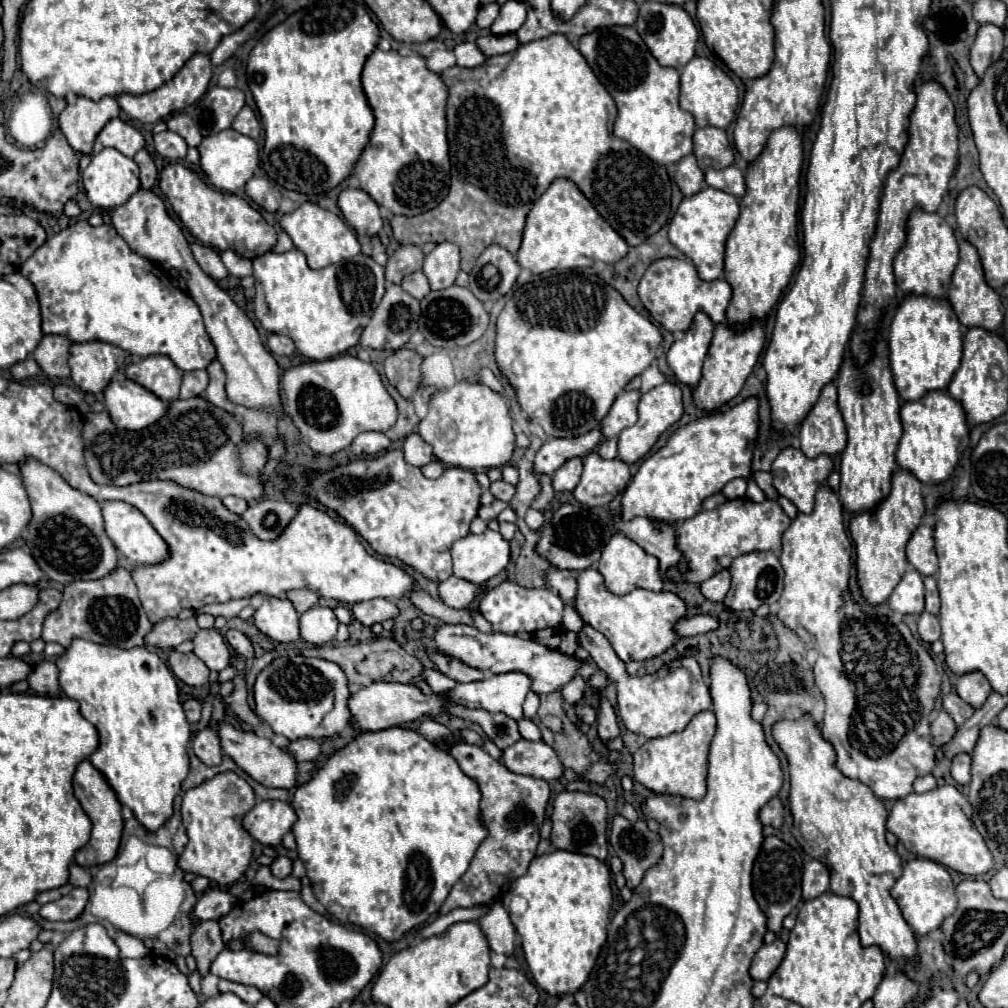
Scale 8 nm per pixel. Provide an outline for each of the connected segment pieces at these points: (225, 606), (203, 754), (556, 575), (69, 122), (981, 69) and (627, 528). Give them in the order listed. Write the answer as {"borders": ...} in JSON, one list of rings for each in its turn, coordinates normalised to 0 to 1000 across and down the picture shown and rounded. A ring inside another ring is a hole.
{"borders":[[[[241,592],[241,594],[233,594],[233,596],[225,596],[225,598],[219,598],[219,600],[203,600],[195,610],[199,608],[207,608],[211,612],[215,610],[221,610],[223,614],[233,614],[237,610],[237,606],[241,602],[249,600],[249,592]]],[[[211,721],[199,723],[191,733],[189,733],[191,747],[203,757],[203,759],[217,759],[219,757],[219,741],[217,741],[217,731]]],[[[547,564],[545,566],[545,582],[549,582],[561,598],[568,600],[568,594],[572,590],[572,574],[566,566]]],[[[76,96],[74,102],[61,110],[59,126],[74,150],[88,154],[96,132],[106,124],[108,118],[116,114],[118,104],[114,96],[102,96],[98,100]]],[[[977,23],[971,27],[967,43],[963,45],[963,66],[969,72],[969,76],[973,76],[977,72],[977,68],[991,59],[993,51],[995,51],[995,29],[983,23]]],[[[610,511],[610,521],[642,549],[650,551],[656,559],[656,566],[662,566],[662,563],[678,557],[676,549],[670,543],[670,525],[666,519],[644,517],[640,513],[632,513],[620,519],[614,515],[614,511]]]]}

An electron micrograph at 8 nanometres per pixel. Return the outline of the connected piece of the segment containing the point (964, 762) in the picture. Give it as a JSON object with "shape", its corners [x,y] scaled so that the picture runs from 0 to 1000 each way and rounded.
{"shape":[[[957,747],[949,749],[943,759],[943,769],[951,779],[959,779],[963,775],[963,751]]]}

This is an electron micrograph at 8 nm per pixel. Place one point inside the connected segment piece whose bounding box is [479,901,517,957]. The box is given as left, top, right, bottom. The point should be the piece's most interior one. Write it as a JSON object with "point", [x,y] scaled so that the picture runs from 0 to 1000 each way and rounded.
{"point":[493,919]}

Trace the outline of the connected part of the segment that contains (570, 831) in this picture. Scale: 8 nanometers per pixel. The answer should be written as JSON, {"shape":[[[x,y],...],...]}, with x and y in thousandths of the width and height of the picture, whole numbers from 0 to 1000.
{"shape":[[[557,785],[549,797],[551,805],[547,809],[549,826],[547,836],[553,842],[563,842],[578,848],[592,850],[596,854],[602,852],[602,799],[594,789],[578,787],[578,785]]]}

